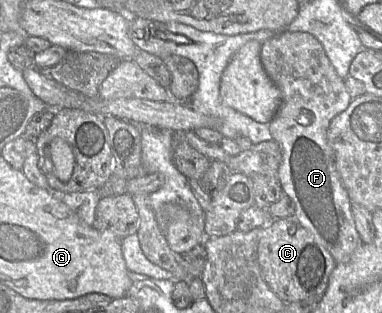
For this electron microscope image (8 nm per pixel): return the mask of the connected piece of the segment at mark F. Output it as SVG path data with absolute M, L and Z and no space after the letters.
M283 30L281 32L275 33L273 37L261 44L260 61L269 78L273 81L273 83L279 88L281 92L280 106L278 107L275 115L268 123L272 139L280 145L282 151L282 159L277 171L277 177L280 181L281 187L294 203L295 218L298 220L298 222L305 229L311 232L314 239L318 243L323 245L330 252L336 264L346 263L350 260L352 254L355 252L358 246L363 242L354 224L354 219L351 211L351 201L336 168L334 151L327 141L327 129L330 121L336 115L343 112L352 100L345 86L344 79L336 73L321 43L313 35L306 32L290 32L288 30Z

